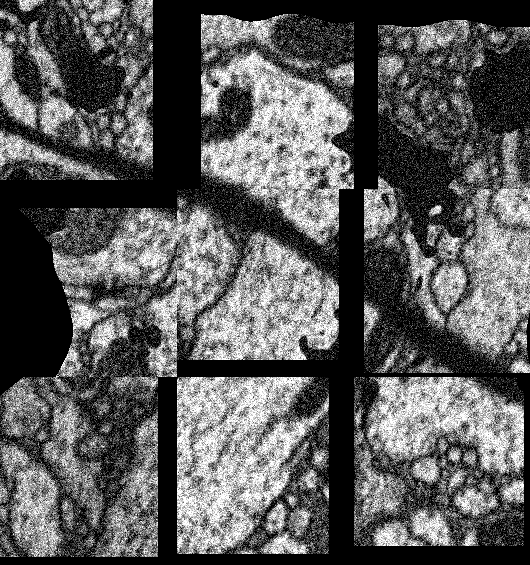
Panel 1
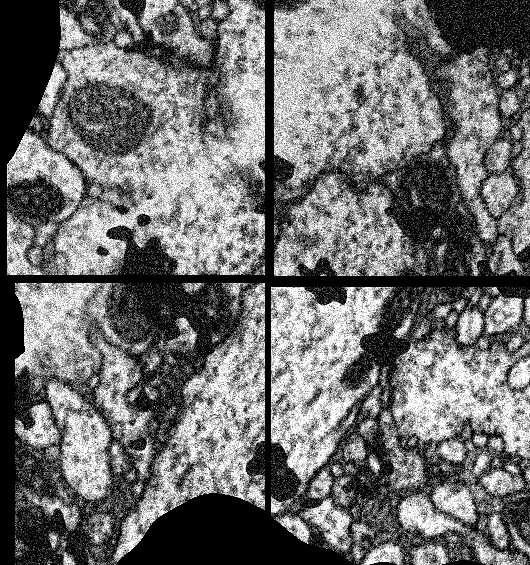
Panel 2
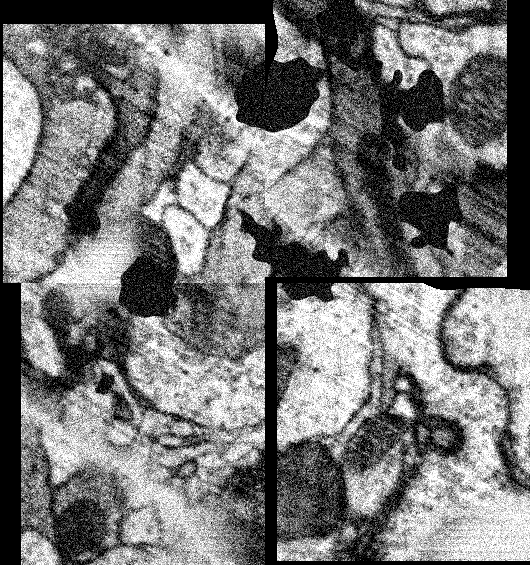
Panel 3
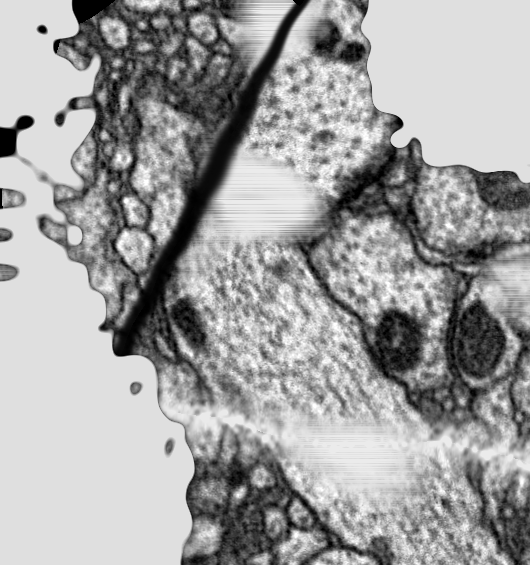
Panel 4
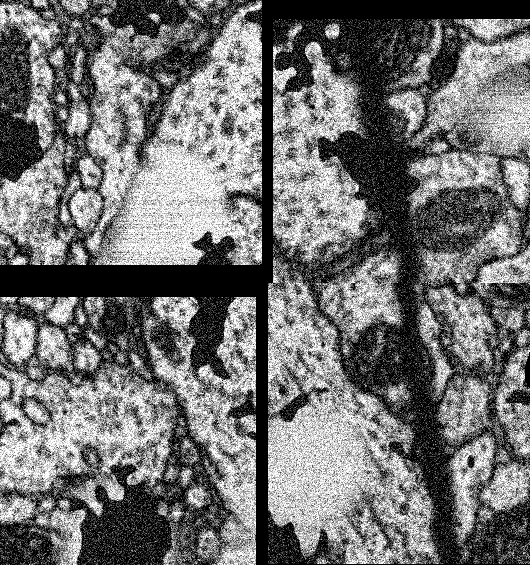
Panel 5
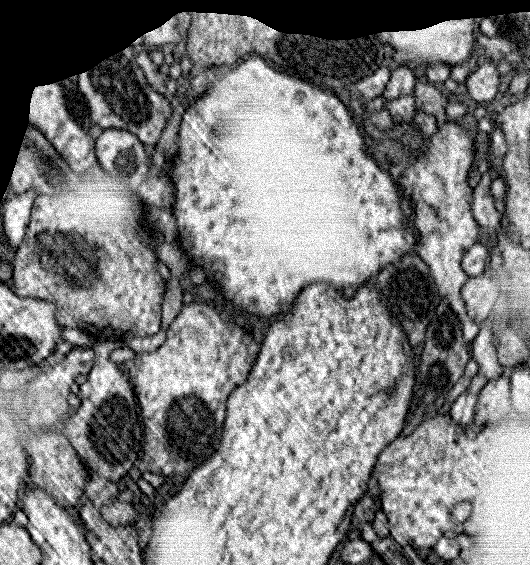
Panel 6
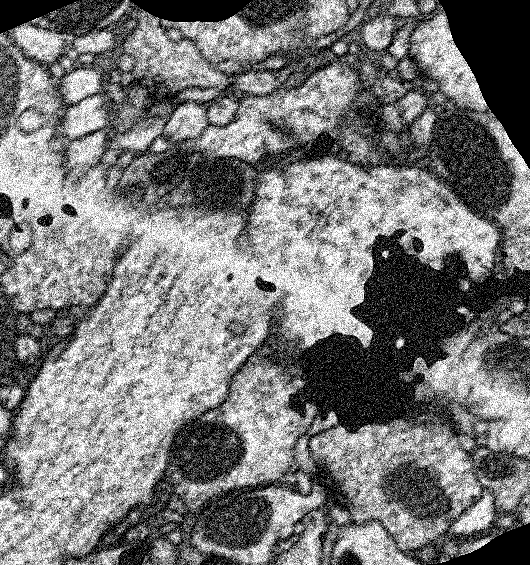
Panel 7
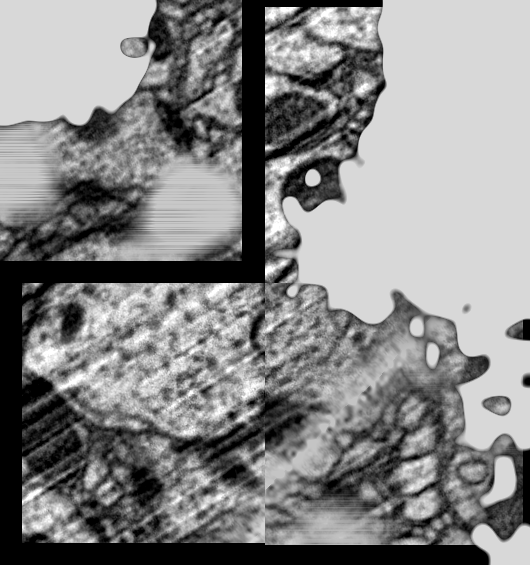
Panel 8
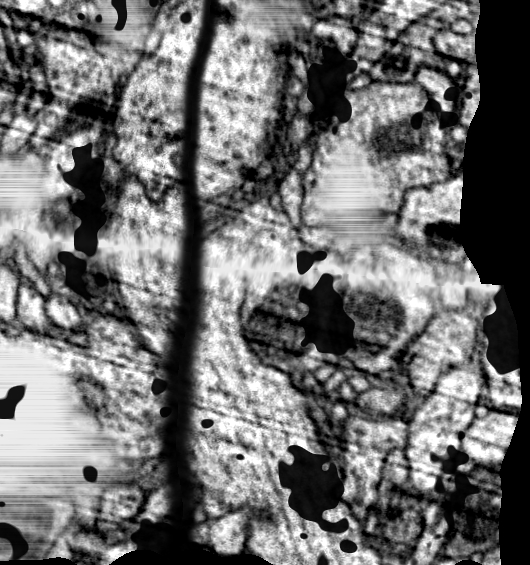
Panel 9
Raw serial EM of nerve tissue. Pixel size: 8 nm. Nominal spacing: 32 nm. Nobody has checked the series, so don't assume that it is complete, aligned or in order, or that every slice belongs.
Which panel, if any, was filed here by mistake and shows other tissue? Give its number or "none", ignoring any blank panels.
3

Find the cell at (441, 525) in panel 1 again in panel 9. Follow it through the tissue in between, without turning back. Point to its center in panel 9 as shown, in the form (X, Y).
(122, 501)

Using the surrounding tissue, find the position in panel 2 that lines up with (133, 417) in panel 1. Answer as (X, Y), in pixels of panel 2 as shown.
(183, 373)

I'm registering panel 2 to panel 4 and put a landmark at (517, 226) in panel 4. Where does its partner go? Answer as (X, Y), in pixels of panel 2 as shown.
(106, 169)

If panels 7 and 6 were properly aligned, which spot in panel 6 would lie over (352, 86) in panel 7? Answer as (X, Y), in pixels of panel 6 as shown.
(444, 129)

